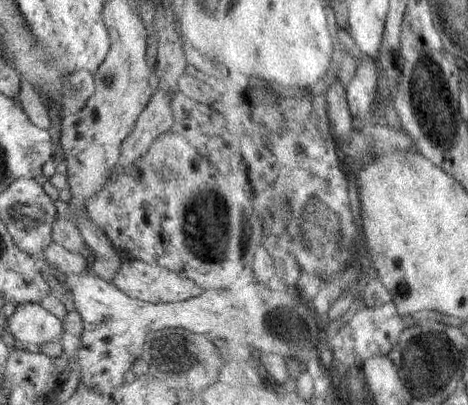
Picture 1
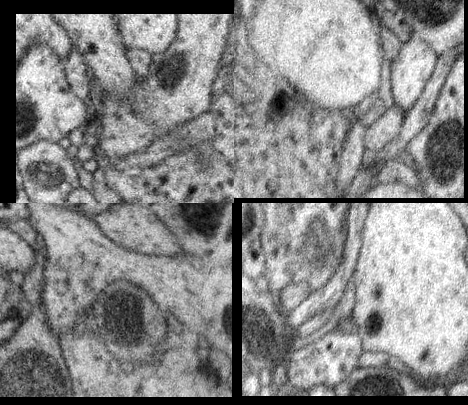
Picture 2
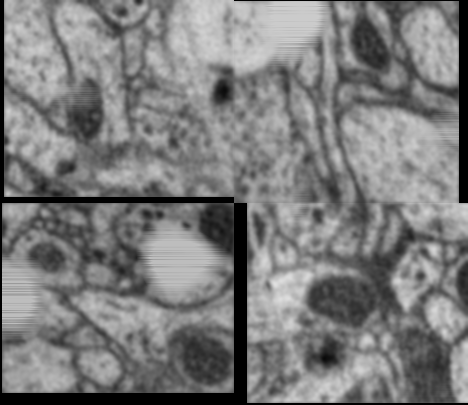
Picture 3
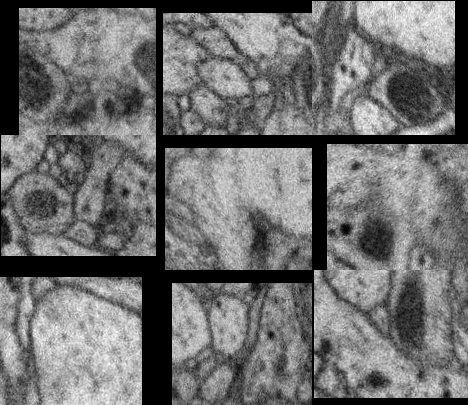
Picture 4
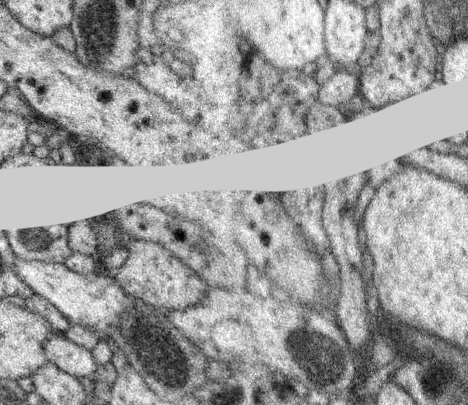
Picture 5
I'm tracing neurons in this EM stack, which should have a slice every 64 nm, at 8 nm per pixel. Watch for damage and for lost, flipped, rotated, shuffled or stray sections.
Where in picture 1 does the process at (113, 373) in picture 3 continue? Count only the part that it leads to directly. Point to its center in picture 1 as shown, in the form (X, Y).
(33, 323)

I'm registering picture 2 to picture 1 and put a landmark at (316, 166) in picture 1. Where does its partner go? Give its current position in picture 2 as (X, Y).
(318, 182)

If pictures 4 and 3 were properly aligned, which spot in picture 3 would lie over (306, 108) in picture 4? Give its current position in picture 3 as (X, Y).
(184, 372)

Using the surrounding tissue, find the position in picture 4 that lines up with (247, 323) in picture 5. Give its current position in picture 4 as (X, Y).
(103, 38)

